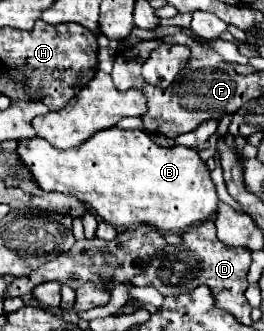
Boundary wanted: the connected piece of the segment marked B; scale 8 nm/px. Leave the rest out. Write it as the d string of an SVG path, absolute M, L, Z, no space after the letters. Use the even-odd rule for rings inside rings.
M110 127L92 135L86 143L74 149L56 149L48 141L34 137L20 141L18 145L20 159L32 169L36 183L44 191L60 191L78 197L82 203L92 207L100 219L108 221L114 227L130 227L138 223L156 225L160 231L184 231L192 225L204 223L218 211L218 193L216 185L210 179L208 165L200 159L196 149L174 145L174 147L160 147L152 141L152 137L140 129L124 131L118 127Z

